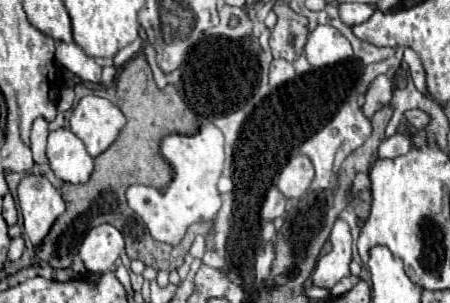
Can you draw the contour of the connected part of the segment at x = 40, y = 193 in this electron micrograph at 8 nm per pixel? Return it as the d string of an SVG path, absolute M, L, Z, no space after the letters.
M26 176L18 186L24 231L34 246L40 246L54 220L64 212L60 192L44 176Z

